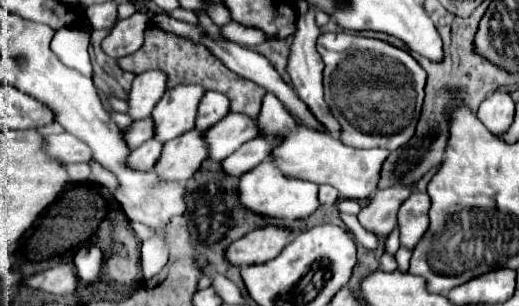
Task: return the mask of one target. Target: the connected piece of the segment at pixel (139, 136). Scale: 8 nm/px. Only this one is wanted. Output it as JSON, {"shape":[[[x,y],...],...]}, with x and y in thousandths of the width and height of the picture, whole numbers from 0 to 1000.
{"shape":[[[279,386],[279,392],[260,392],[252,412],[245,412],[237,431],[237,458],[241,471],[260,490],[264,477],[272,477],[276,464],[291,458],[295,451],[295,412],[291,412],[291,386]]]}

